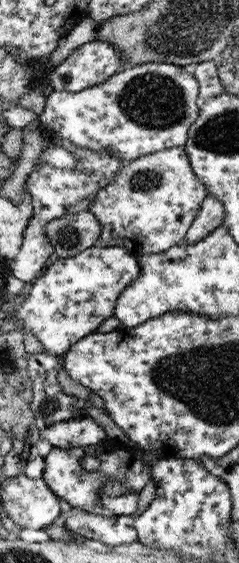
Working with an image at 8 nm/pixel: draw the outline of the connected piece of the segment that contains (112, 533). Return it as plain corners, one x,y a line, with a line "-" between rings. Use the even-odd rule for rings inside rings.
60,499
65,526
85,539
96,540
108,546
130,544
138,539
135,527
137,516
88,514

